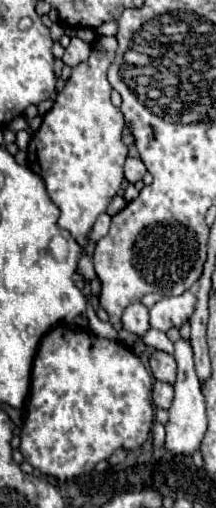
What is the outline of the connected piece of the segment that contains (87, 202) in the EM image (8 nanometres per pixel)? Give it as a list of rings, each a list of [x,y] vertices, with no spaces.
[[[96,36],[96,40],[92,42],[90,58],[72,70],[72,78],[66,82],[64,90],[58,94],[52,110],[44,116],[40,128],[32,134],[32,140],[28,146],[28,168],[44,180],[50,200],[62,212],[58,224],[66,228],[80,246],[86,246],[86,236],[92,230],[96,216],[106,212],[108,204],[112,202],[112,198],[116,196],[124,180],[122,168],[128,156],[128,148],[122,142],[124,118],[122,118],[122,112],[110,102],[112,86],[106,78],[108,68],[114,62],[116,48],[118,48],[116,36]]]

